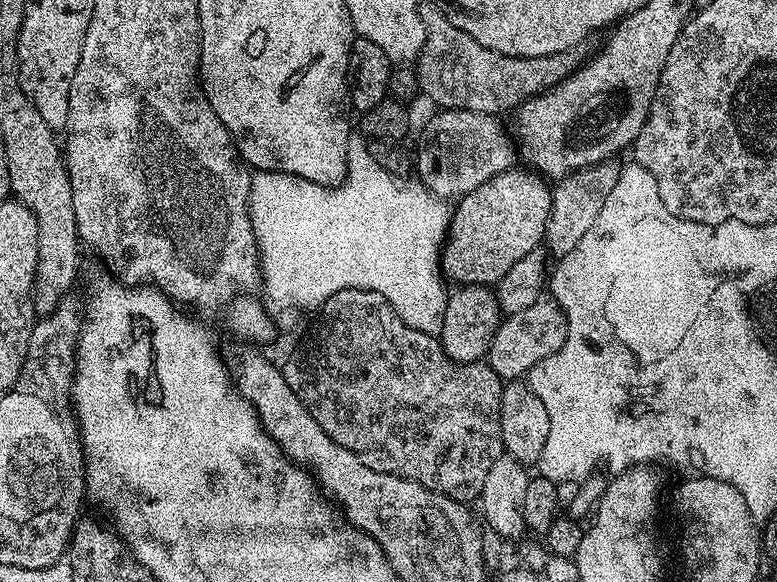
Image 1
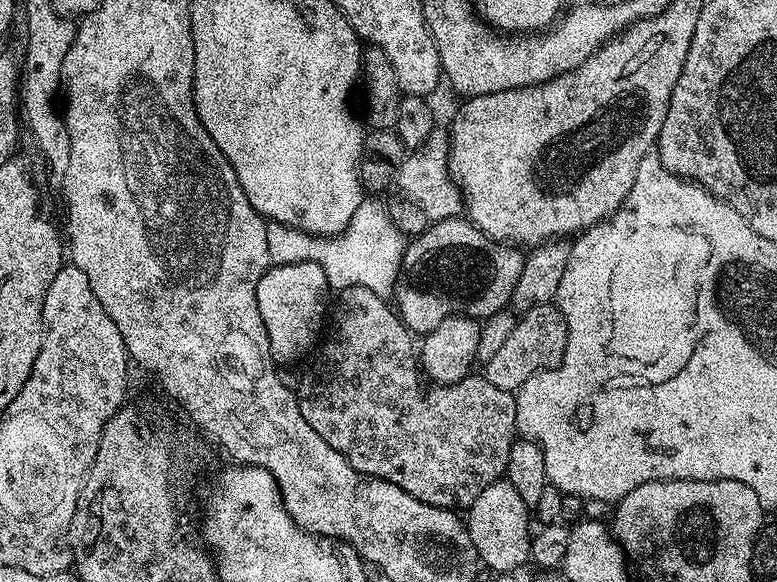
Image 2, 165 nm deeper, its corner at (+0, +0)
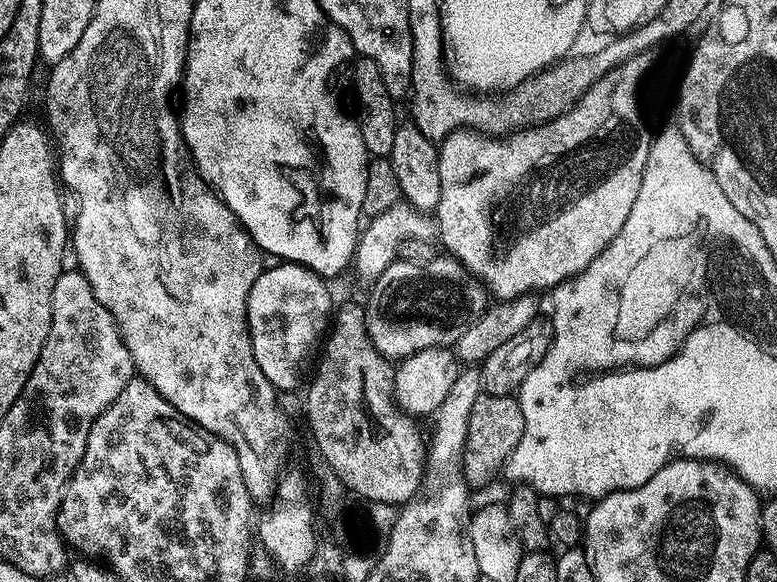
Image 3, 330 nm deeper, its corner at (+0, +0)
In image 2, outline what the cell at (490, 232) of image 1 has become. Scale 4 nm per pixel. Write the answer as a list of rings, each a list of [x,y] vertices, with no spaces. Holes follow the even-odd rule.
[[[468,218],[437,220],[427,226],[429,228],[413,244],[411,241],[406,248],[409,257],[418,256],[420,261],[417,262],[416,268],[411,262],[405,263],[401,267],[394,289],[394,297],[396,296],[394,311],[408,331],[413,334],[427,334],[434,330],[434,326],[438,326],[438,322],[451,316],[487,318],[495,312],[507,309],[514,294],[514,286],[518,286],[518,274],[522,274],[525,253],[519,247],[507,243],[496,243],[492,250],[494,274],[486,288],[486,294],[478,296],[474,302],[464,300],[464,296],[460,296],[460,292],[468,292],[468,288],[456,288],[456,284],[452,284],[452,276],[448,276],[448,272],[452,272],[452,268],[448,268],[448,264],[456,264],[456,260],[452,260],[452,252],[444,252],[444,260],[440,260],[440,256],[428,257],[428,250],[434,250],[438,246],[450,246],[450,244],[482,246],[486,242],[491,242],[492,239]],[[432,276],[440,276],[440,284],[436,284],[436,280],[432,280]],[[456,300],[460,300],[460,308],[456,308]]]

